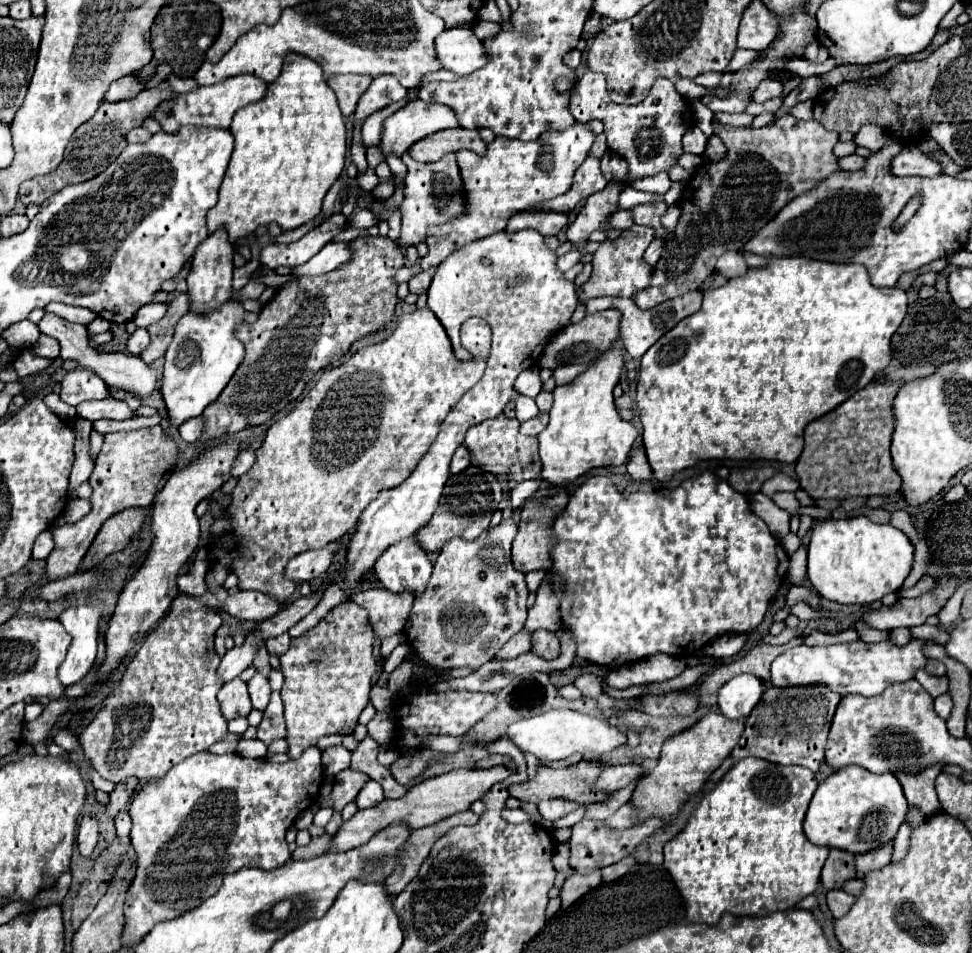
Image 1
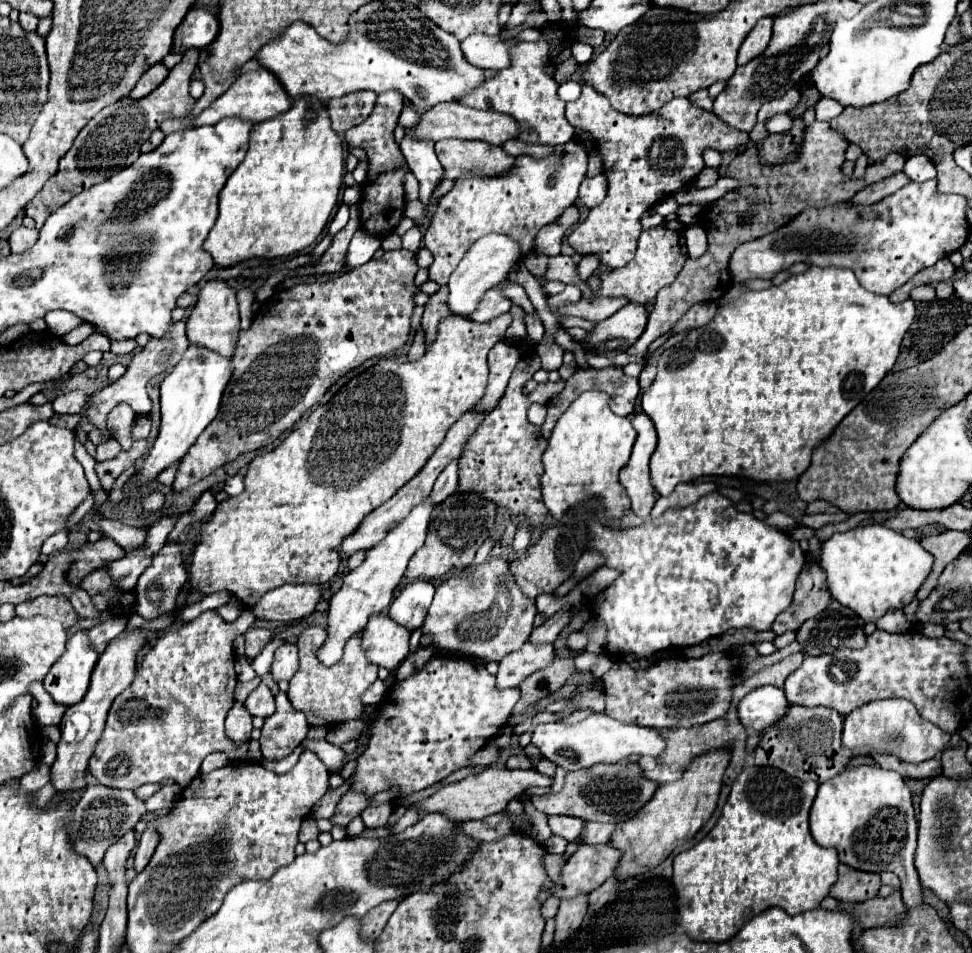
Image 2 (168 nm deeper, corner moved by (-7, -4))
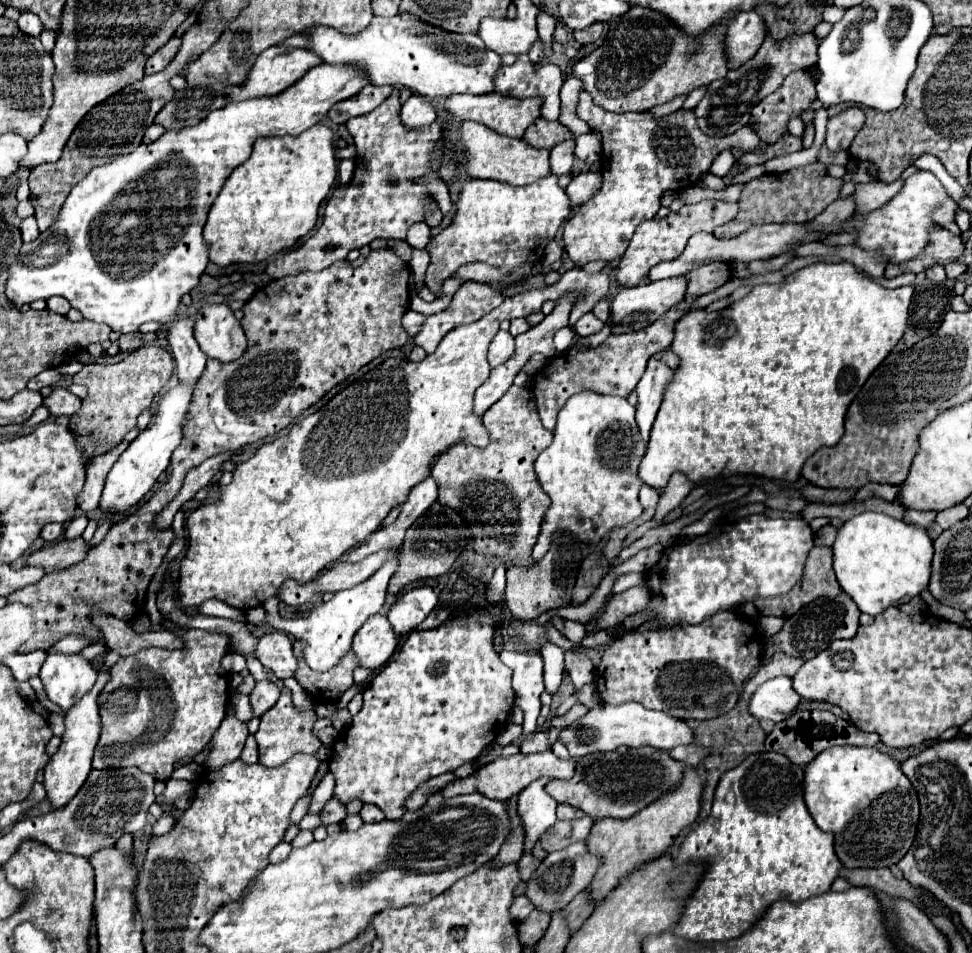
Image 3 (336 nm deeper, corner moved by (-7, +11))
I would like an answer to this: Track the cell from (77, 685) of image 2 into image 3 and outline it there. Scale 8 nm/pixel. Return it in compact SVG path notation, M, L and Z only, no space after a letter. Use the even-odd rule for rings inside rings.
M79 654L47 656L39 676L47 698L61 710L69 710L93 688L97 680L97 672L93 670L93 666Z

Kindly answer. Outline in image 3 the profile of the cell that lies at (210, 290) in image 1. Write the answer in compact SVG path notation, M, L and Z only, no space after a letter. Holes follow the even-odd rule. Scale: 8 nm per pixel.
M207 304L197 312L195 338L201 350L219 362L233 362L247 350L245 332L225 304Z

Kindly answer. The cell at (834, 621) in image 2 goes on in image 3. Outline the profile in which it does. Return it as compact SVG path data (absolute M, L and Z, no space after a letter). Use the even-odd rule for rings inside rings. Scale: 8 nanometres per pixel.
M839 594L835 600L819 598L811 604L807 604L805 608L801 608L797 614L787 618L781 632L777 632L773 636L773 644L777 646L777 650L781 654L811 660L819 652L829 648L829 644L833 640L855 636L855 632L859 628L859 616L861 616L861 612L859 612L857 604L847 594Z

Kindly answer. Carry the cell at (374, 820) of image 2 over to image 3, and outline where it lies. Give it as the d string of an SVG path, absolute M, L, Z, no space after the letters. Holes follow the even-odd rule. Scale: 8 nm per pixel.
M363 804L359 816L361 816L363 822L367 822L367 824L369 824L369 822L381 822L381 820L385 820L383 812L381 812L379 808L375 808L373 804Z

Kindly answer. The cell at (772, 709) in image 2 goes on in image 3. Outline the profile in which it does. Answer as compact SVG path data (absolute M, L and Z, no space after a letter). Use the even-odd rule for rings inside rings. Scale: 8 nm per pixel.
M771 678L753 694L749 712L759 720L787 720L803 700L791 686L791 678Z

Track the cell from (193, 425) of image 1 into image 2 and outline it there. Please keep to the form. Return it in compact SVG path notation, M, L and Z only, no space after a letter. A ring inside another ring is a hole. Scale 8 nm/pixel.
M181 460L175 462L167 469L165 469L158 477L157 480L161 485L170 486L173 484L175 479L176 470L180 464Z

